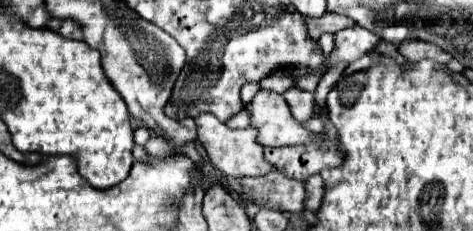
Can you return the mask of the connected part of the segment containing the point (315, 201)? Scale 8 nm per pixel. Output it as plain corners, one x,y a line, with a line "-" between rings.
312,175
308,181
306,181
306,209
308,211
318,211
320,205
322,205
322,199
324,199
324,181
320,175

